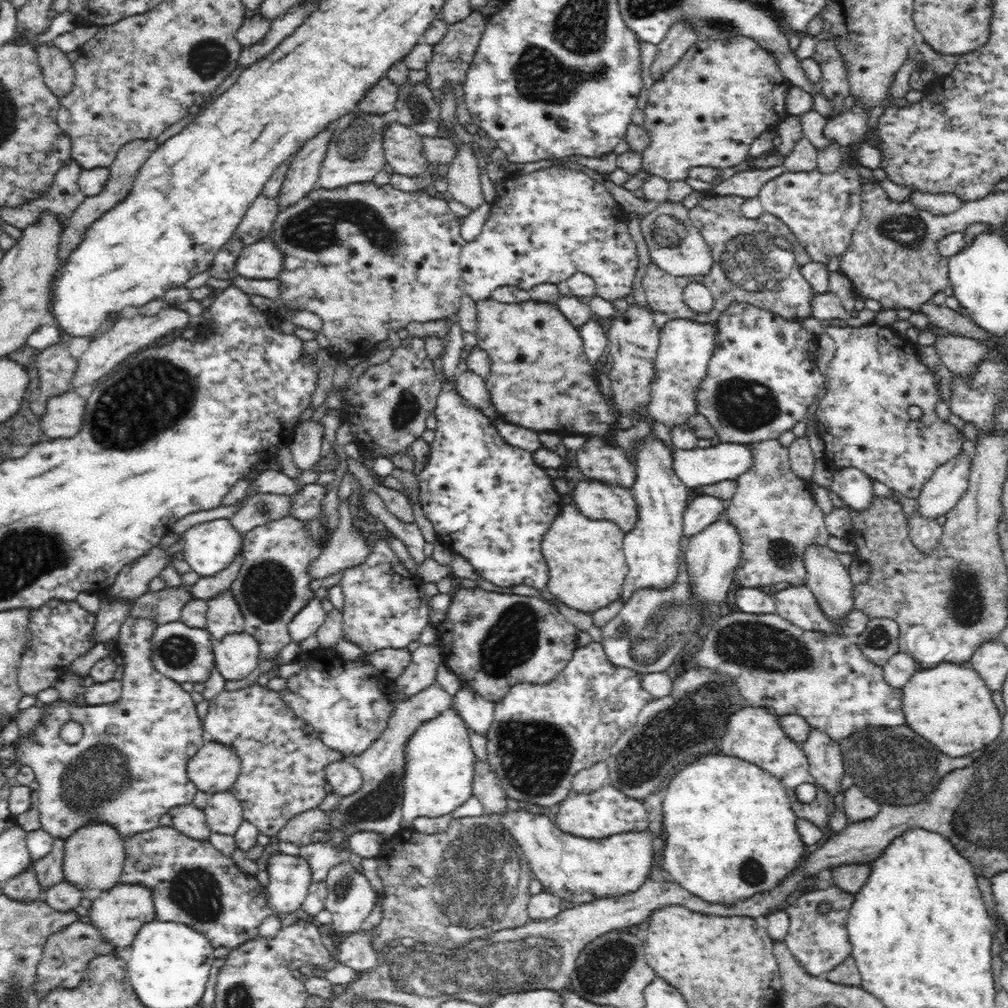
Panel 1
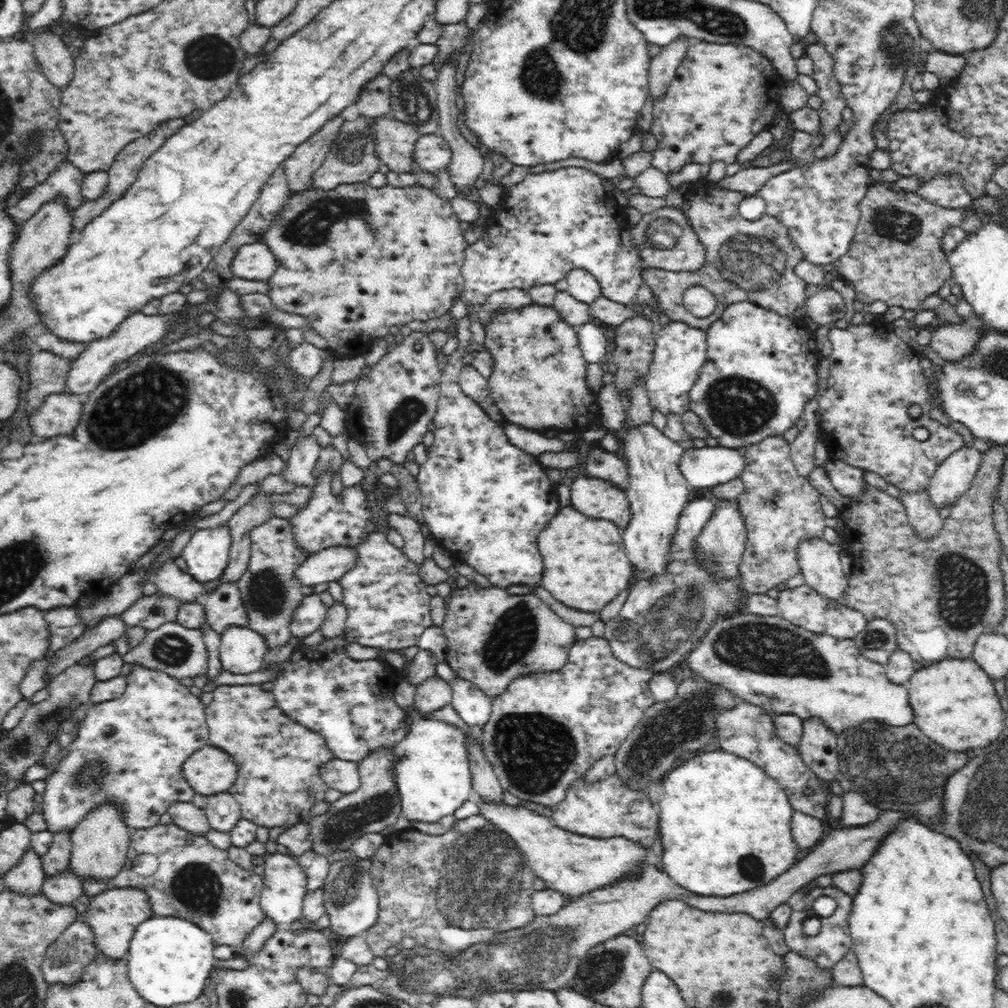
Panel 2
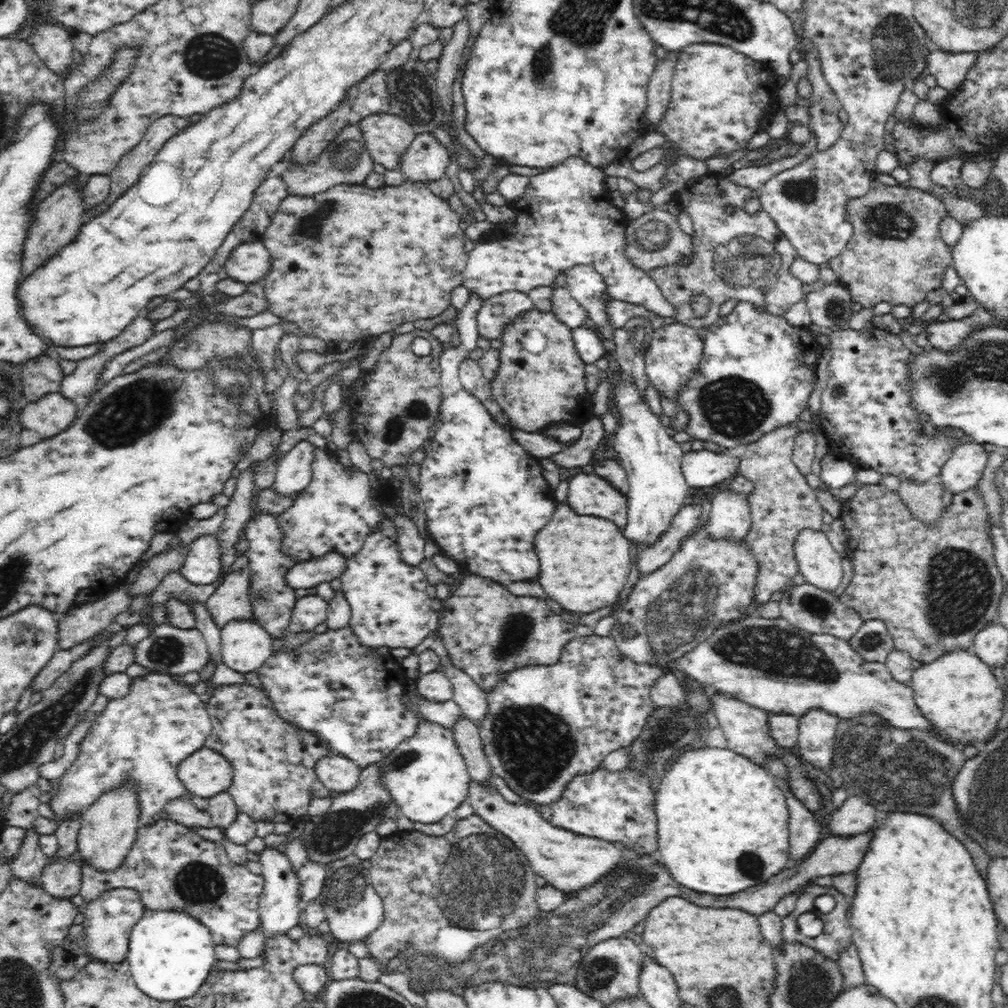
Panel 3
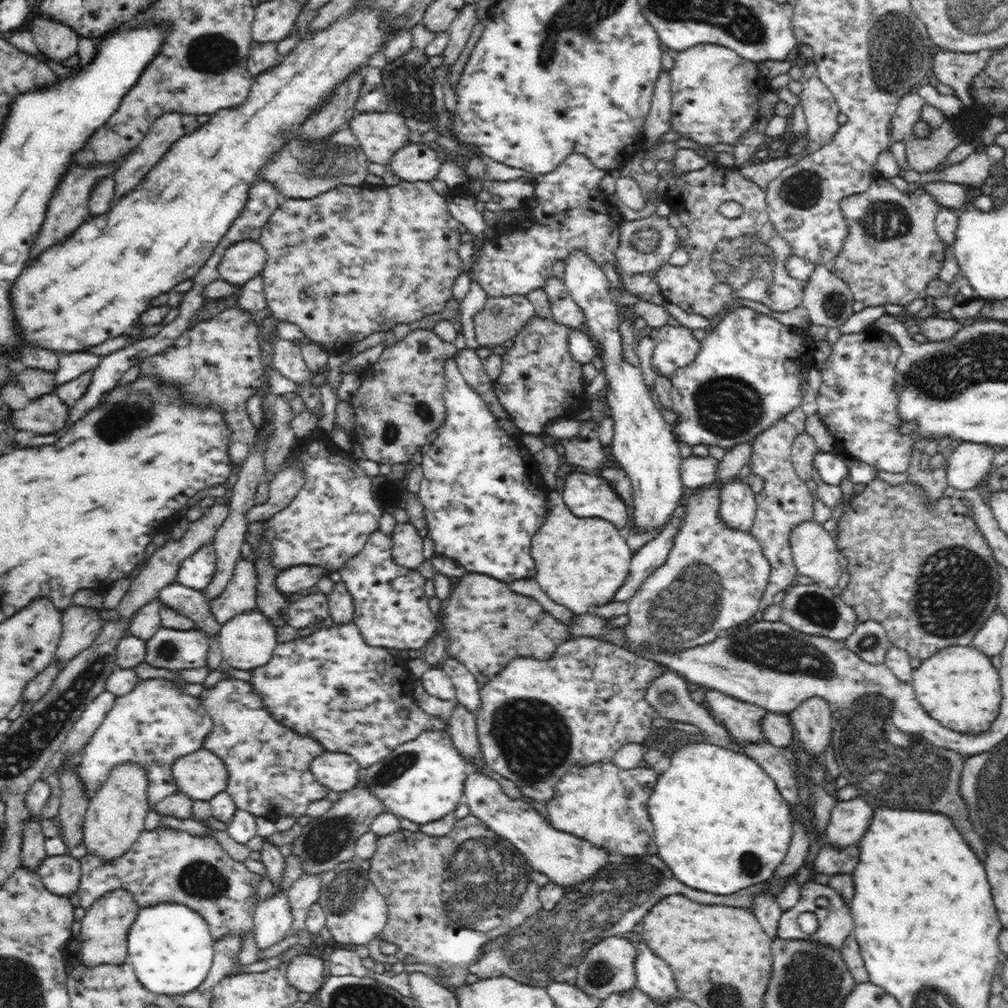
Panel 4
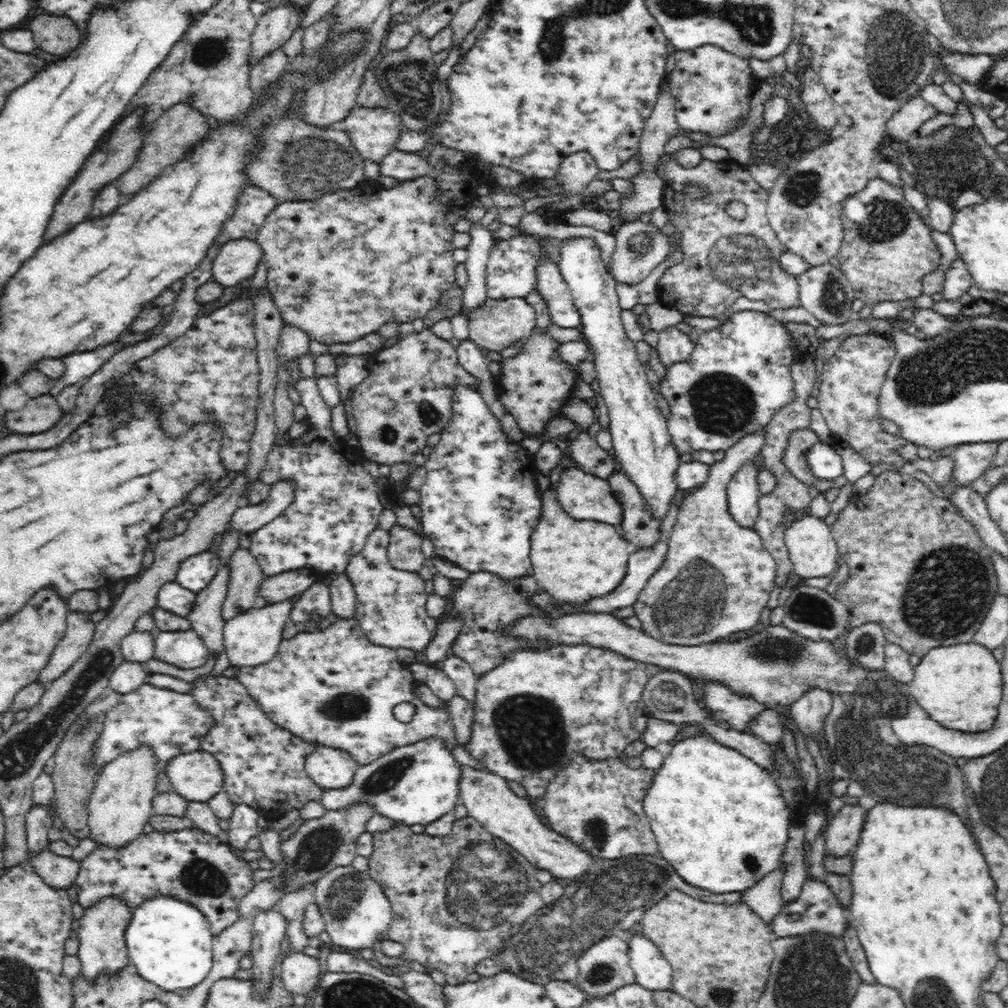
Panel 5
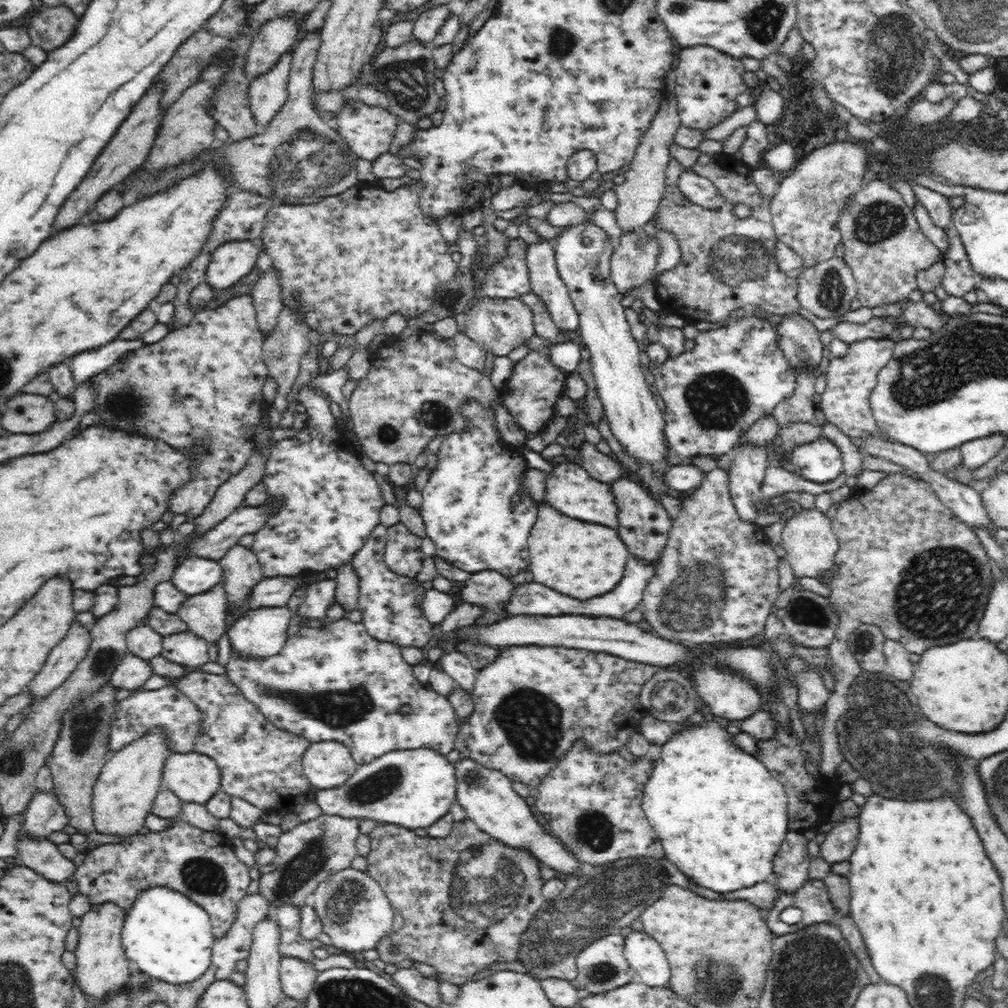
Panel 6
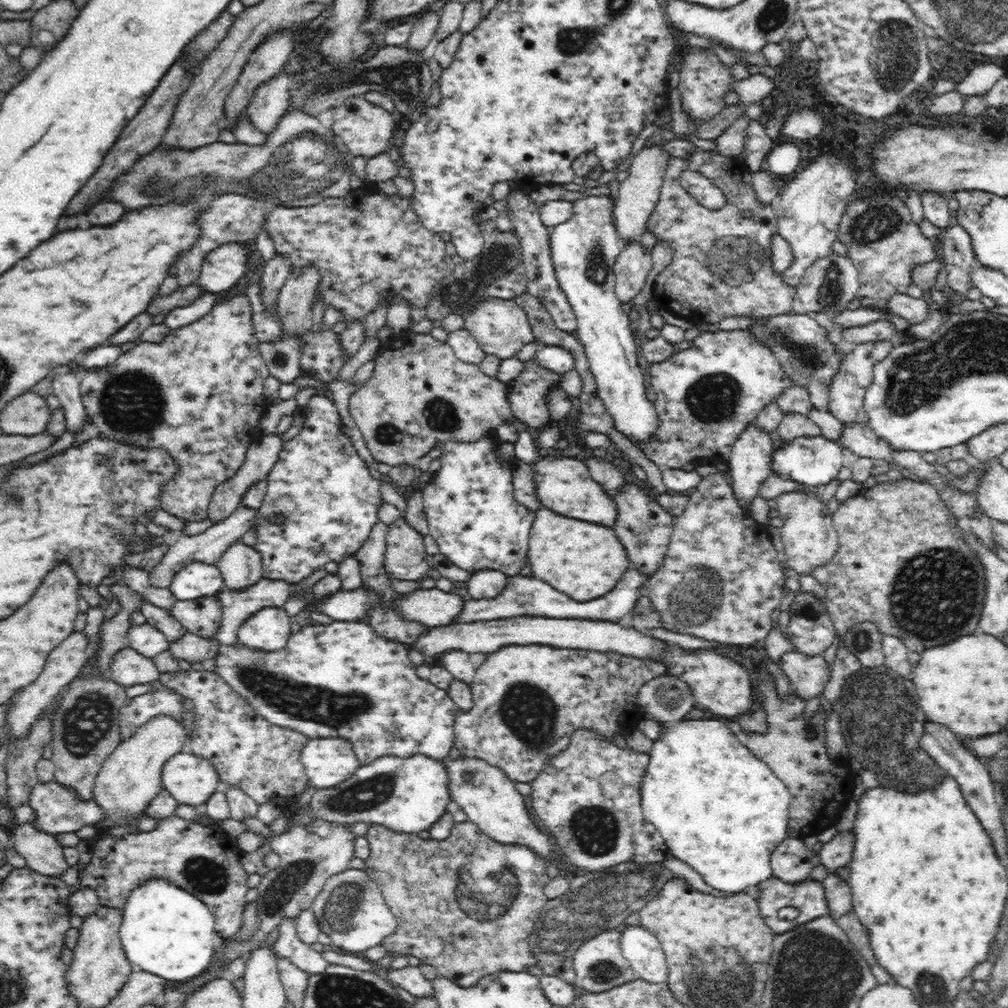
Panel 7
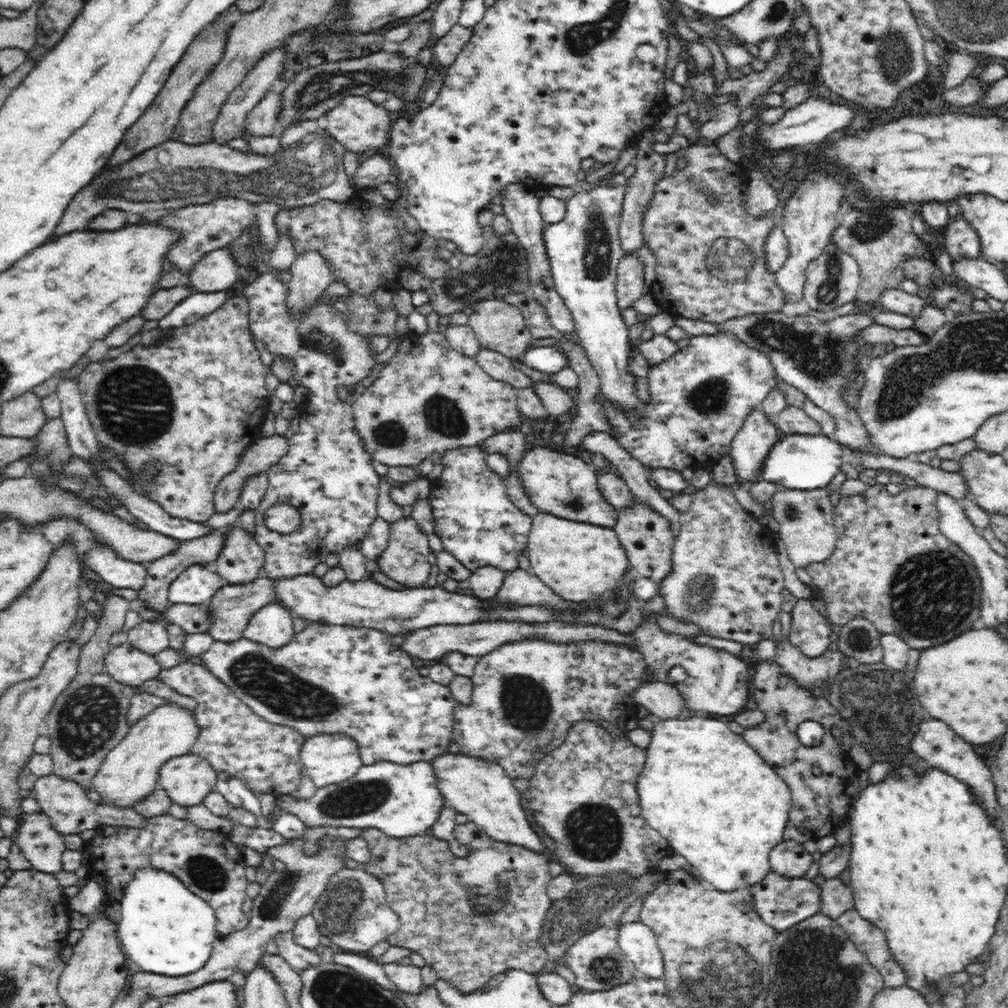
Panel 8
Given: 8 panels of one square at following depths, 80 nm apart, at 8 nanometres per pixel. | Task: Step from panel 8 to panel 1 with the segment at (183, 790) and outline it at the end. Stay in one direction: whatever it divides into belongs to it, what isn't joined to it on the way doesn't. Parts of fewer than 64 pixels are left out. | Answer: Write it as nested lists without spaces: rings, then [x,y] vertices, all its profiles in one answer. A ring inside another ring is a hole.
[[[207,739],[188,761],[189,780],[202,792],[228,790],[241,771],[239,754],[231,746]]]

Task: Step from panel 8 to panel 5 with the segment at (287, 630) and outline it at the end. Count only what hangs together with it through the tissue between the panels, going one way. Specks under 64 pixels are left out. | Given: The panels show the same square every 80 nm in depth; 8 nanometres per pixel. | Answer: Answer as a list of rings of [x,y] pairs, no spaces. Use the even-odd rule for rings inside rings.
[[[289,598],[288,601],[280,602],[274,606],[257,605],[251,610],[232,618],[225,622],[222,627],[223,652],[228,657],[231,666],[253,667],[267,663],[276,656],[282,639],[282,628],[290,620],[294,602]]]

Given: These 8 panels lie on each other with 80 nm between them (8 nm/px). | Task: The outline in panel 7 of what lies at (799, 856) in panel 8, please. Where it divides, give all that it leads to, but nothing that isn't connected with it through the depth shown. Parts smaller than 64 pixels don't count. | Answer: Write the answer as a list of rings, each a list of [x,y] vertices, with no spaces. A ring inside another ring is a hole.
[[[787,836],[772,853],[773,876],[785,883],[796,884],[809,878],[812,852],[803,839]]]

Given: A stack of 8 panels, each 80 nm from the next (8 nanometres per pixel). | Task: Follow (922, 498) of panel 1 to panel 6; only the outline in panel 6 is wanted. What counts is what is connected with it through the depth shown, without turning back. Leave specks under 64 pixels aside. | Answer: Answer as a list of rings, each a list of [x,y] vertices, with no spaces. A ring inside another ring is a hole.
[[[995,434],[986,438],[979,438],[965,442],[958,446],[960,455],[962,455],[962,464],[964,468],[972,472],[992,460],[1006,442],[1006,435]]]

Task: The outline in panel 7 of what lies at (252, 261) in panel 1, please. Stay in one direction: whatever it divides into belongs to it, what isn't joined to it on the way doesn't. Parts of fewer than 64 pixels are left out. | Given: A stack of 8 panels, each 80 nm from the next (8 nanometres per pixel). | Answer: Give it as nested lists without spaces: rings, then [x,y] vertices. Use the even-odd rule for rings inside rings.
[[[227,243],[208,253],[201,264],[197,284],[206,292],[222,292],[232,288],[248,272],[250,251],[242,243]]]

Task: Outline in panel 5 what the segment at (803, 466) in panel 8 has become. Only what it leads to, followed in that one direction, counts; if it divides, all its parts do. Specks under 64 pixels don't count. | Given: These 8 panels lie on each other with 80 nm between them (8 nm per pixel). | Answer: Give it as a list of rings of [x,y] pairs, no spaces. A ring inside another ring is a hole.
[[[822,441],[809,450],[807,464],[817,480],[836,480],[844,474],[843,460],[837,451]]]

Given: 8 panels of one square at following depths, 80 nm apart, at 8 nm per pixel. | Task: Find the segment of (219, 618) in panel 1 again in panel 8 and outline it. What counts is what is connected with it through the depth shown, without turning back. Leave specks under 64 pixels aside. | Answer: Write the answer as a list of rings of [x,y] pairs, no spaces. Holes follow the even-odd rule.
[[[233,521],[223,527],[224,547],[218,560],[211,565],[230,586],[252,583],[262,576],[265,564],[264,550],[252,537],[252,530],[244,522]]]

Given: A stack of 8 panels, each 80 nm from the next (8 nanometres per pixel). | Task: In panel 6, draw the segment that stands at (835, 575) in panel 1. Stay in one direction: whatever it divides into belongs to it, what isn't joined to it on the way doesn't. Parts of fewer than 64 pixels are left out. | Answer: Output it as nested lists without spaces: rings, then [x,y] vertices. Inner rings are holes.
[[[816,509],[806,510],[794,515],[781,532],[786,560],[790,563],[796,578],[819,579],[820,574],[830,572],[834,566],[839,541],[832,530],[832,521]]]

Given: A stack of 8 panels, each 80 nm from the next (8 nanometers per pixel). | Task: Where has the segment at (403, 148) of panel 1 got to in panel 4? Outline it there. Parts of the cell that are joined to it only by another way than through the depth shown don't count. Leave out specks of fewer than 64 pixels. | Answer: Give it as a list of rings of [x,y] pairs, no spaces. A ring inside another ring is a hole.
[[[372,111],[360,113],[346,124],[369,162],[388,167],[393,154],[412,143],[414,132],[398,113]]]

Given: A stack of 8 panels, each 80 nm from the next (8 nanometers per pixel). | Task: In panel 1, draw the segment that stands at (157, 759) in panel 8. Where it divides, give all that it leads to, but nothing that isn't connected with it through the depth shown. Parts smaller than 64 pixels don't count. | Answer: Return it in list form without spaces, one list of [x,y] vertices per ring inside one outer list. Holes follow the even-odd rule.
[[[88,823],[88,826],[78,828],[65,839],[63,880],[76,885],[80,891],[110,890],[119,883],[125,856],[125,839],[113,826],[104,823]]]

